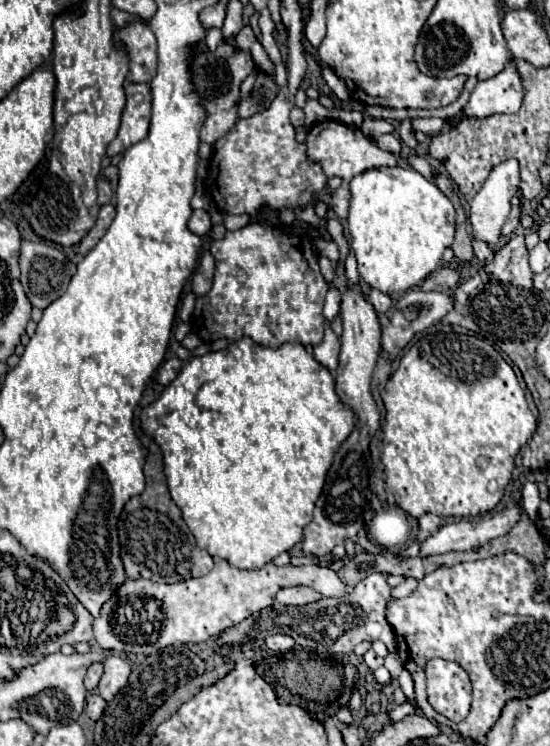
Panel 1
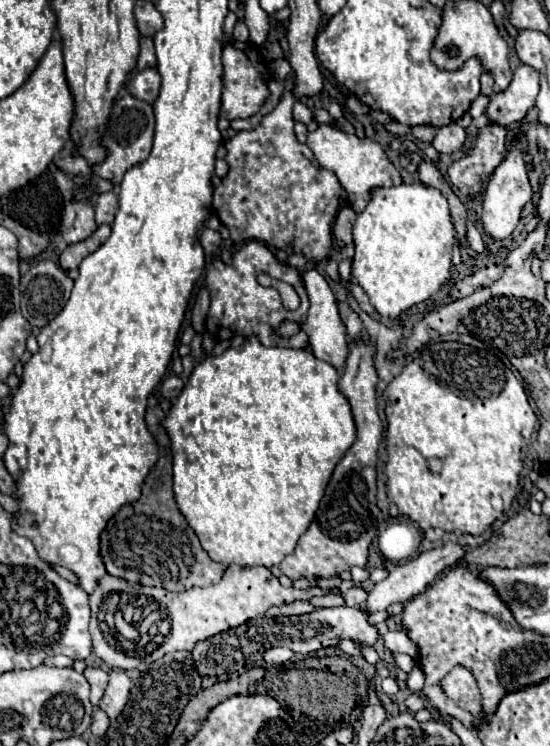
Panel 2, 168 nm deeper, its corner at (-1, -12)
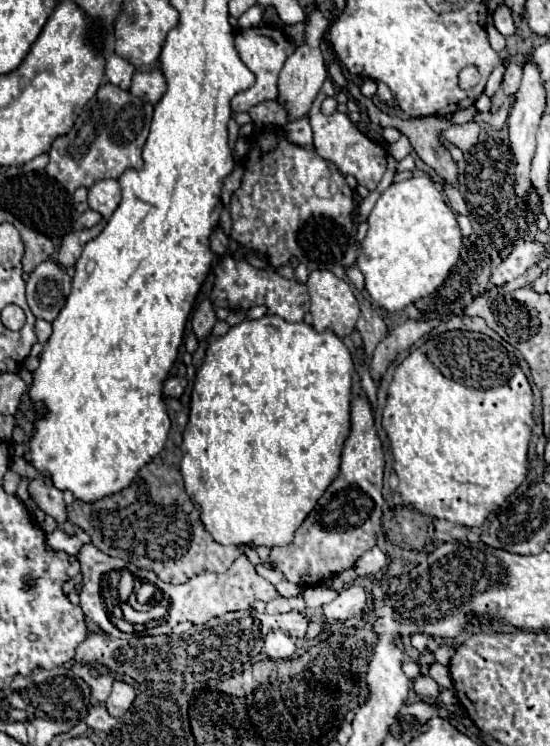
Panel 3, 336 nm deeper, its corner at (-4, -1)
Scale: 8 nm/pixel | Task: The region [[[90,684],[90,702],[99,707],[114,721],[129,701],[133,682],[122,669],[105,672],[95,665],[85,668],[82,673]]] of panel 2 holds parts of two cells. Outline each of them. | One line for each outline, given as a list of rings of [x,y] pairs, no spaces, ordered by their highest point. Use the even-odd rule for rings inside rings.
[[[95,665],[85,668],[85,672],[82,673],[90,684],[90,702],[94,707],[98,707],[98,704],[103,698],[104,692],[107,689],[109,682],[109,674],[102,668],[98,668]]]
[[[111,669],[108,674],[108,686],[98,707],[114,721],[129,701],[133,682],[122,669]]]

